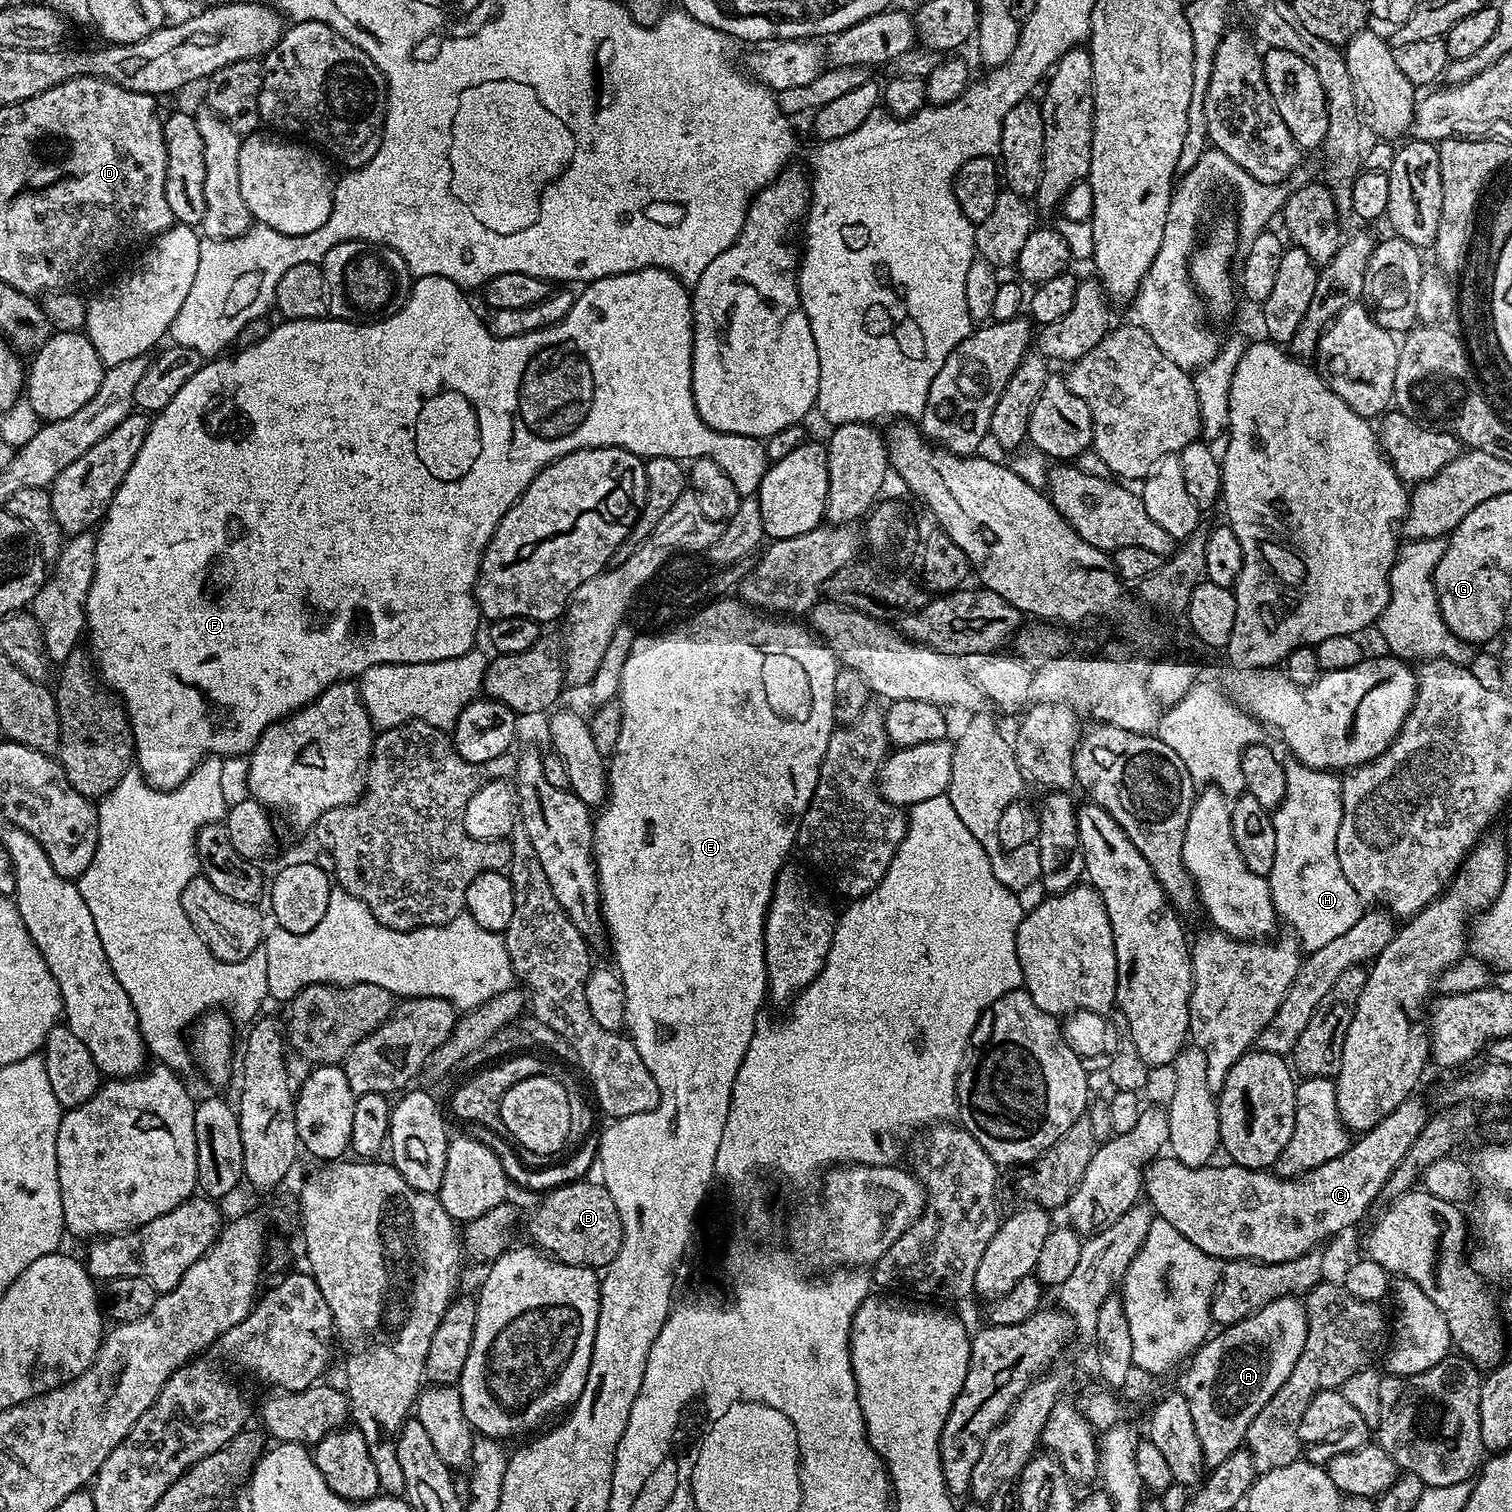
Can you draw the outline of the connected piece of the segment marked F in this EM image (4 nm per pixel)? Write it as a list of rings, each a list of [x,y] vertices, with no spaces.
[[[643,268],[641,272],[627,272],[618,276],[607,276],[601,280],[593,280],[581,296],[573,299],[566,318],[562,318],[559,324],[552,324],[549,328],[539,328],[533,332],[523,332],[521,336],[493,336],[487,323],[472,309],[472,304],[467,300],[465,289],[460,288],[450,278],[441,276],[421,276],[412,285],[412,292],[408,300],[392,316],[373,319],[371,322],[357,322],[355,319],[338,320],[325,318],[322,320],[284,320],[277,323],[262,338],[262,342],[254,342],[254,346],[240,348],[237,356],[221,355],[219,358],[209,359],[201,363],[200,368],[170,398],[165,408],[160,409],[151,417],[148,432],[144,436],[142,446],[134,458],[130,470],[126,470],[126,478],[118,486],[118,490],[112,495],[108,507],[103,509],[102,519],[94,532],[96,545],[93,550],[93,576],[92,581],[86,586],[82,611],[86,625],[86,636],[92,639],[92,656],[95,671],[100,672],[99,679],[109,684],[117,692],[119,703],[126,709],[126,719],[132,733],[134,745],[134,760],[138,765],[138,771],[143,774],[144,781],[162,791],[170,791],[186,782],[191,772],[208,757],[231,758],[244,756],[251,753],[260,741],[260,735],[271,724],[276,724],[299,712],[307,704],[311,704],[323,694],[331,684],[351,681],[353,678],[363,676],[366,670],[370,670],[375,664],[413,664],[414,662],[438,661],[446,658],[458,658],[462,654],[473,651],[477,647],[476,635],[481,635],[482,613],[480,605],[476,602],[476,576],[480,573],[480,560],[484,556],[484,548],[490,542],[498,522],[514,506],[516,499],[526,490],[528,483],[550,462],[570,454],[574,450],[583,448],[626,448],[635,456],[647,458],[649,456],[665,456],[681,462],[701,460],[704,456],[718,466],[734,482],[734,486],[741,498],[752,498],[757,495],[764,472],[770,463],[770,456],[764,453],[764,448],[759,439],[754,436],[735,436],[725,432],[715,432],[702,422],[692,394],[692,298],[689,289],[681,284],[671,272],[665,272],[662,268]]]

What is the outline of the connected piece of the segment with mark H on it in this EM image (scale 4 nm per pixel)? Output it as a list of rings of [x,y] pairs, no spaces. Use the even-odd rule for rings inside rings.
[[[1290,758],[1284,765],[1286,786],[1280,805],[1273,811],[1275,826],[1274,866],[1269,872],[1272,901],[1277,913],[1286,916],[1296,932],[1305,951],[1321,949],[1334,938],[1346,934],[1351,926],[1357,924],[1364,913],[1364,902],[1357,890],[1348,882],[1341,863],[1338,862],[1337,834],[1338,826],[1344,817],[1341,798],[1341,779],[1331,771],[1305,766],[1299,760]]]

